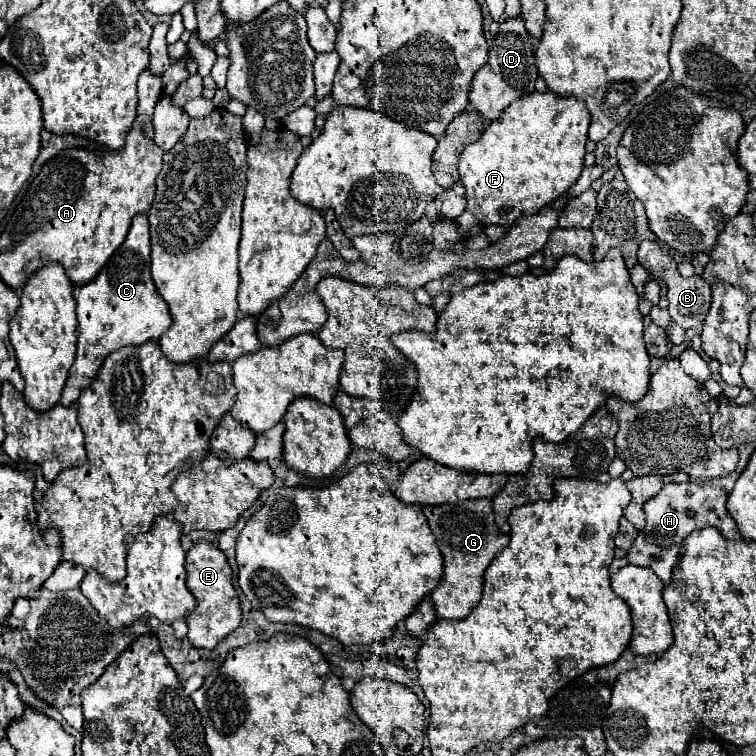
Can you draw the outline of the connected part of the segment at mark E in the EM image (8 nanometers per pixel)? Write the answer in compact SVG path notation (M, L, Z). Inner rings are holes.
M201 540L187 552L185 570L187 588L197 600L197 608L191 612L191 616L187 616L187 638L195 648L213 650L225 636L229 636L241 624L239 596L231 584L231 568L227 564L227 556L215 544Z

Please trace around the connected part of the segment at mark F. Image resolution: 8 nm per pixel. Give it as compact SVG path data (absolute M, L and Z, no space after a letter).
M533 92L515 100L499 120L481 134L475 144L469 144L459 158L459 180L467 190L467 210L483 224L511 226L521 216L539 212L545 204L561 198L581 176L587 144L589 112L577 98L561 98L555 92Z

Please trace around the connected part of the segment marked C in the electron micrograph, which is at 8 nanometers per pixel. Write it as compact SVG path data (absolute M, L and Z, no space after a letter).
M137 214L125 242L109 258L103 270L89 284L73 290L73 298L77 302L79 342L77 358L69 370L69 380L61 396L63 406L77 402L81 390L91 386L91 380L95 380L97 370L111 352L123 346L141 346L149 340L157 342L171 326L169 308L155 290L149 264L149 222L147 214Z

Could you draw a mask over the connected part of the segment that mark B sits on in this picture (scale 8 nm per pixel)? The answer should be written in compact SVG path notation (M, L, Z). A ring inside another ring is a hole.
M643 241L643 244L639 246L639 252L637 252L637 260L639 264L648 270L651 274L652 267L654 274L656 271L663 271L663 280L665 280L665 286L667 286L667 310L671 314L671 318L683 326L685 330L693 330L693 328L699 328L703 322L705 322L705 316L709 312L709 306L711 306L711 288L709 284L701 278L701 276L691 276L691 278L683 278L679 272L677 272L677 266L675 266L675 260L671 259L667 252L667 248L658 246L653 241Z

